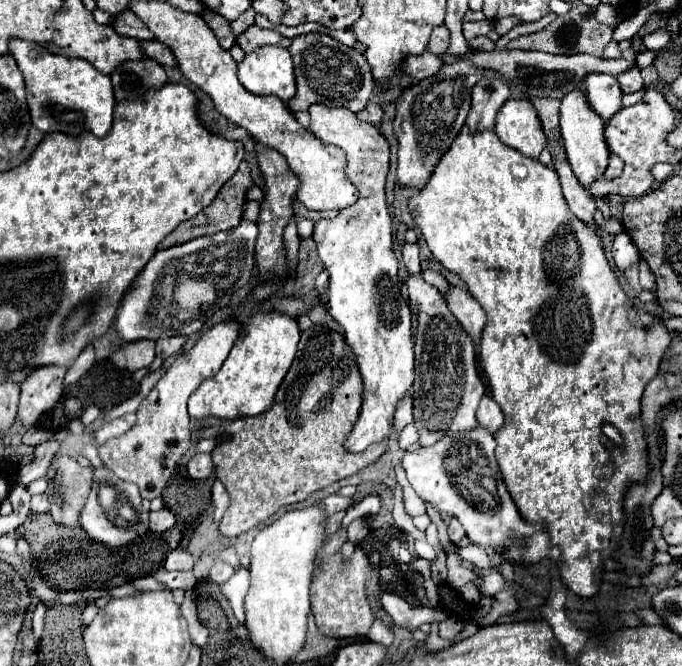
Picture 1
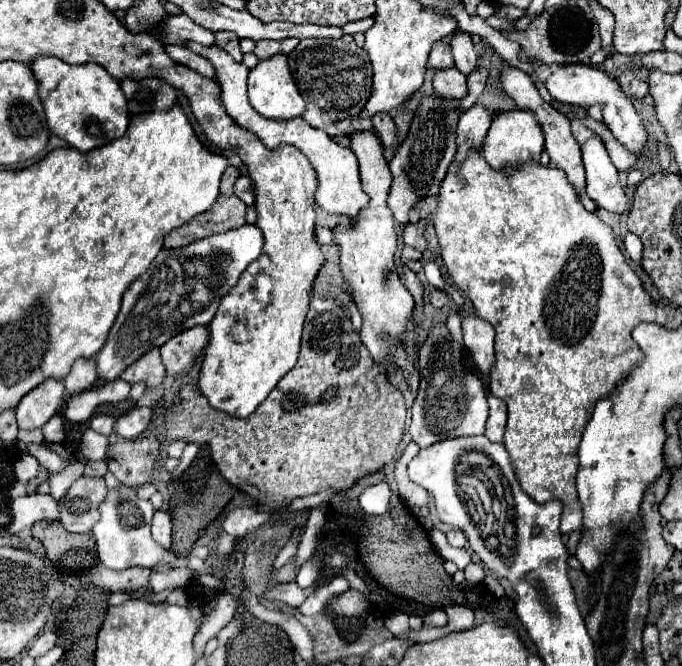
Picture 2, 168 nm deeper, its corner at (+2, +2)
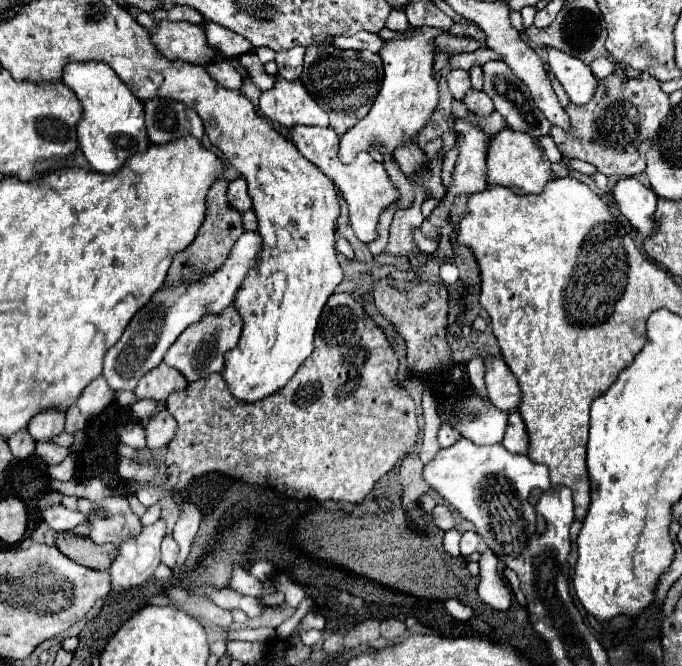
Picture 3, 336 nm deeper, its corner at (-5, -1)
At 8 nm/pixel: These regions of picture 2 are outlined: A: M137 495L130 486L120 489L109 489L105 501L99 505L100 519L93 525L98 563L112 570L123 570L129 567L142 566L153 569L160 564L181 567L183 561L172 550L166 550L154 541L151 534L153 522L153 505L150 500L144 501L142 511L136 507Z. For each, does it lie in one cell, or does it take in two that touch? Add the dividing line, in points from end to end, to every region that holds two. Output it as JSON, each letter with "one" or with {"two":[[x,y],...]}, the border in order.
{"A":"one"}

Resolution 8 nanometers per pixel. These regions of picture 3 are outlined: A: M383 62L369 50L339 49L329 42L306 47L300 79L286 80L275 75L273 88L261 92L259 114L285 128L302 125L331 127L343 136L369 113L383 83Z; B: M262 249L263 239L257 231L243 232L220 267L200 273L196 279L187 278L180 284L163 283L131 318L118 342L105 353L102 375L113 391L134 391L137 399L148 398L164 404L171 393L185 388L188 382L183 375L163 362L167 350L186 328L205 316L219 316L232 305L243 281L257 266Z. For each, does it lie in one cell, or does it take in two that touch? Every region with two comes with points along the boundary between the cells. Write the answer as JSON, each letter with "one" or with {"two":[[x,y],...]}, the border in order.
{"A":{"two":[[300,79],[299,81],[309,95],[327,114],[328,126]]},"B":{"two":[[163,362],[152,367],[138,381],[134,391]]}}

